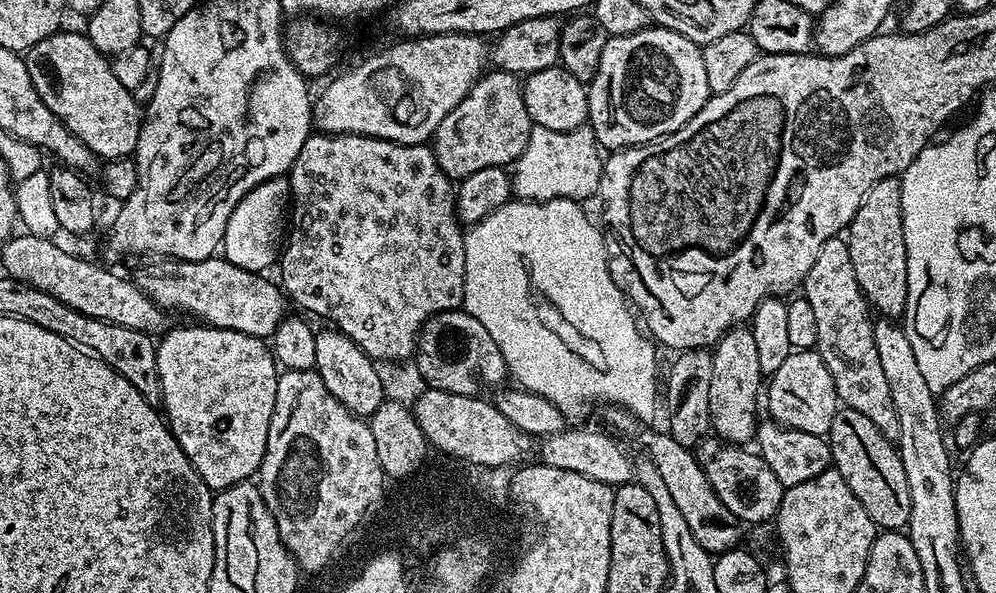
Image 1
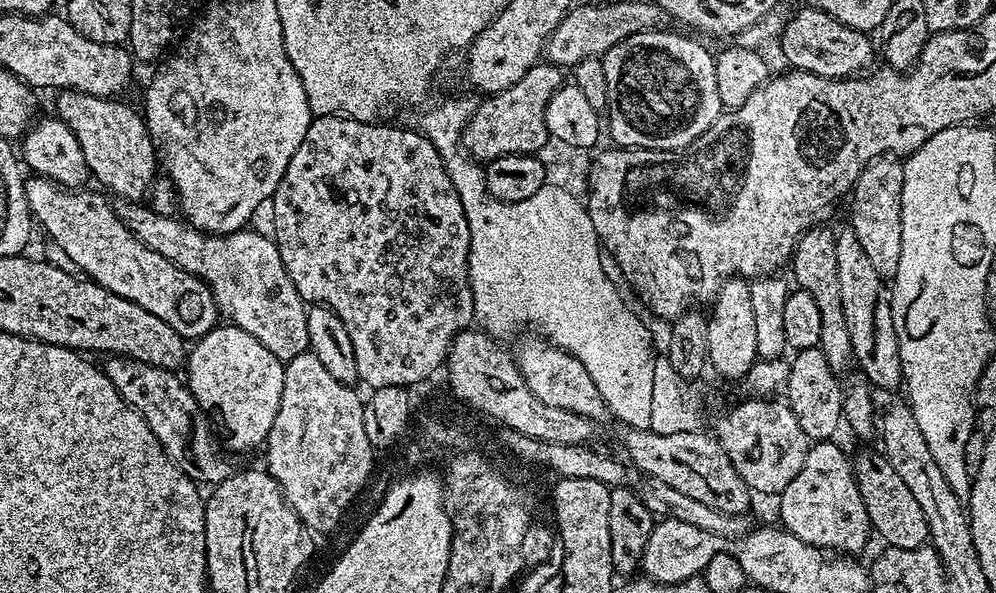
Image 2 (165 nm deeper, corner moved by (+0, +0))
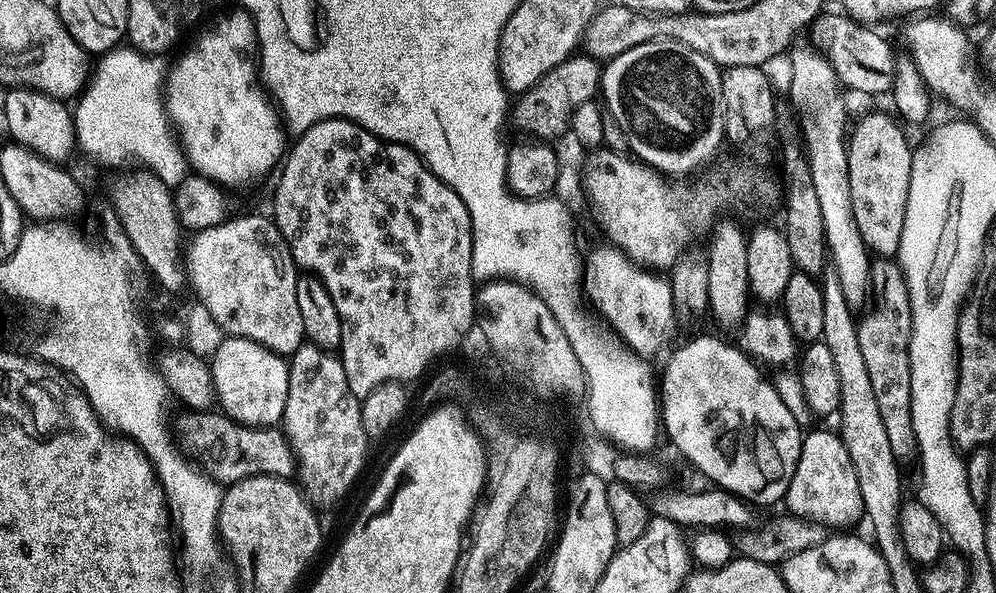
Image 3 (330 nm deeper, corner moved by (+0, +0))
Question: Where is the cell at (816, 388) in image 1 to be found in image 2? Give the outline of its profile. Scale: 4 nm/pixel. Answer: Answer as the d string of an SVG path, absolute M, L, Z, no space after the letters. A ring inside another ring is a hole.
M819 346L802 348L791 357L789 363L789 386L786 391L786 403L791 408L798 426L808 435L809 441L828 442L839 428L842 428L844 414L844 394L837 373L833 372L826 354Z

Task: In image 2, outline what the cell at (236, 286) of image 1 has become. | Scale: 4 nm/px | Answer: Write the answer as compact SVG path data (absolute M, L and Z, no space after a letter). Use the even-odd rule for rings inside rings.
M33 175L24 182L24 197L33 221L44 227L46 235L52 236L53 242L64 251L69 265L77 264L87 279L95 280L106 290L142 306L142 310L150 310L154 318L162 318L166 326L174 326L185 341L195 342L217 327L216 302L202 280L137 240L116 216L116 209L107 195L70 191L74 190L40 175Z

